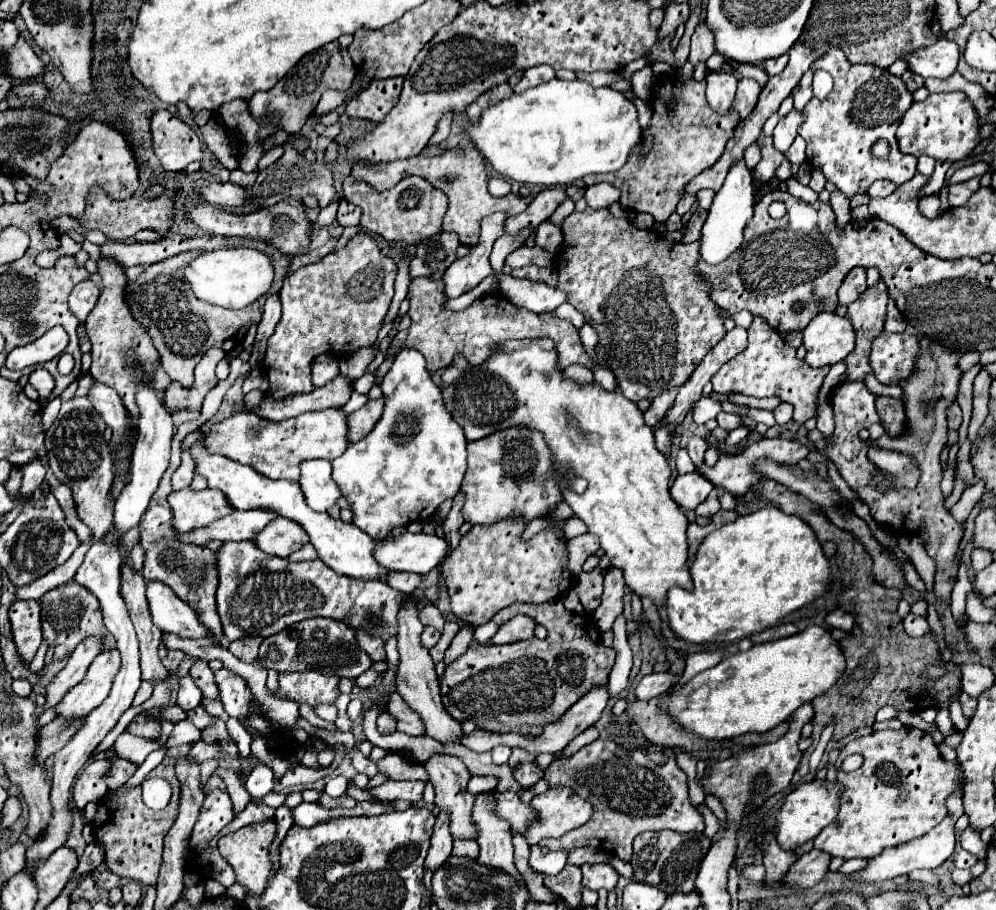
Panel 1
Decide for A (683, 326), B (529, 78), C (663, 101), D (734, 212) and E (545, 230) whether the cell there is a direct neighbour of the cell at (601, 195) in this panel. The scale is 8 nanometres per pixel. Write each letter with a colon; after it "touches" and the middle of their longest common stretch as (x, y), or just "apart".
A: touches (596, 209)
B: apart
C: touches (609, 184)
D: apart
E: apart

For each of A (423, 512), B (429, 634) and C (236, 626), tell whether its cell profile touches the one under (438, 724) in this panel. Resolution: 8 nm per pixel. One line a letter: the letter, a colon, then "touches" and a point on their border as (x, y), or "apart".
A: apart
B: touches (420, 642)
C: touches (401, 609)

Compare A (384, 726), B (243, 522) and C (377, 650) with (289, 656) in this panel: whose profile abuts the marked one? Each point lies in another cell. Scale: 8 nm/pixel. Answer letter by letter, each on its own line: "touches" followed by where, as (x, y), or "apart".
A: apart
B: apart
C: touches (361, 647)

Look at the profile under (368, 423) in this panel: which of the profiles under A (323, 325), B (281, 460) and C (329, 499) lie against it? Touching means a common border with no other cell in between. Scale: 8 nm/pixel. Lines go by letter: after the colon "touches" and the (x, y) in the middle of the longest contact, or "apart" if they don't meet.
A: apart
B: touches (348, 429)
C: apart

